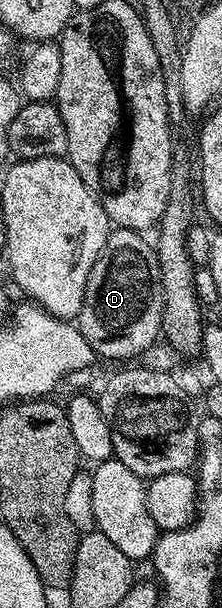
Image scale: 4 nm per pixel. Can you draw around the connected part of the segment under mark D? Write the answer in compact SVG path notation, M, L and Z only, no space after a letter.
M112 228L107 242L89 271L85 287L85 299L77 318L79 334L91 345L91 350L100 358L127 363L130 357L143 355L160 340L163 327L163 293L159 280L159 263L152 242L147 242L142 232L133 229Z

